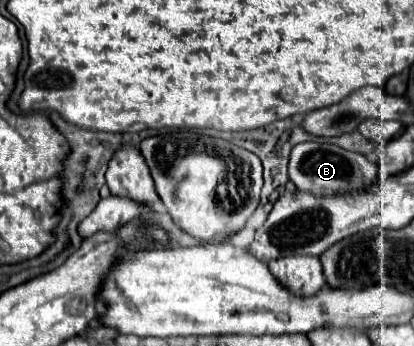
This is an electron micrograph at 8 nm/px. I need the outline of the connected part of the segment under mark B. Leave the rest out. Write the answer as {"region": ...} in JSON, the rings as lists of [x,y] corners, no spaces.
{"region":[[[304,141],[298,143],[292,153],[290,153],[290,163],[288,163],[288,175],[294,181],[294,185],[300,191],[310,191],[316,195],[326,195],[326,193],[352,193],[356,189],[362,189],[370,185],[376,177],[378,167],[374,169],[374,163],[368,161],[368,157],[360,153],[346,151],[338,145],[330,143],[320,143],[320,141]]]}

